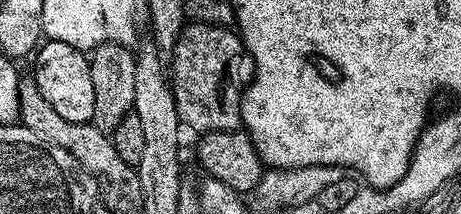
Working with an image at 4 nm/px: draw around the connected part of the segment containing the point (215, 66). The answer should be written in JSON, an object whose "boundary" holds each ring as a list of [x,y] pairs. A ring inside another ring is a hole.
{"boundary":[[[189,22],[182,28],[177,45],[171,50],[171,56],[171,87],[178,121],[186,129],[194,128],[197,134],[238,131],[242,127],[241,99],[253,78],[253,59],[240,35],[229,26]]]}

